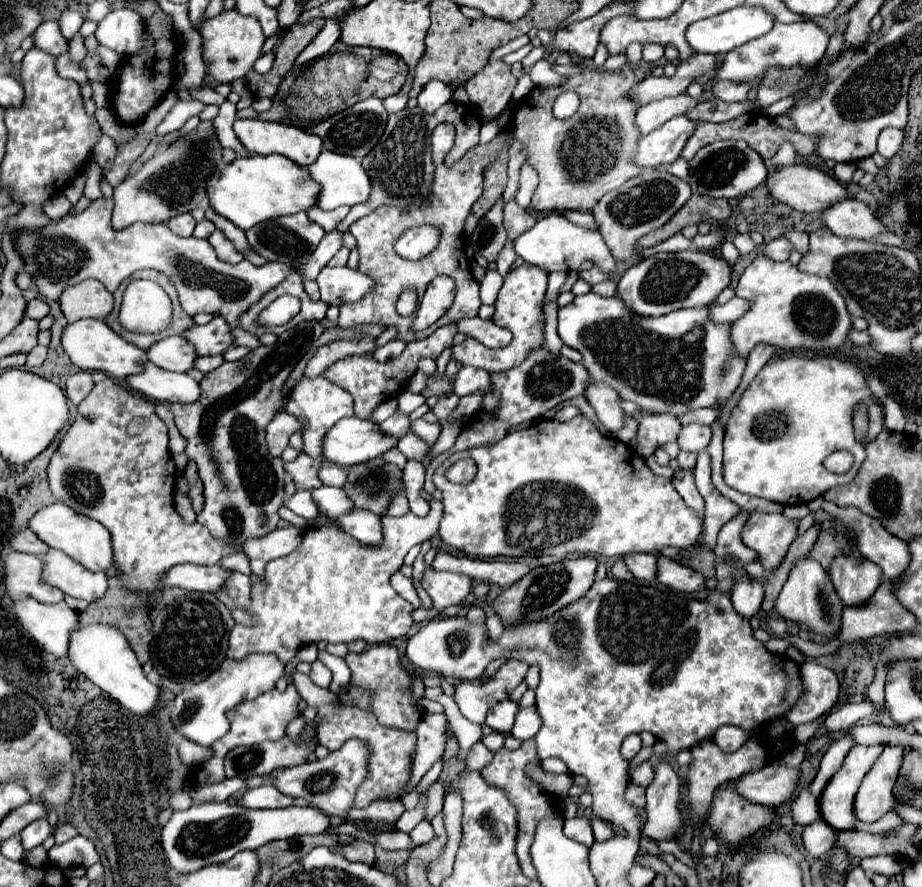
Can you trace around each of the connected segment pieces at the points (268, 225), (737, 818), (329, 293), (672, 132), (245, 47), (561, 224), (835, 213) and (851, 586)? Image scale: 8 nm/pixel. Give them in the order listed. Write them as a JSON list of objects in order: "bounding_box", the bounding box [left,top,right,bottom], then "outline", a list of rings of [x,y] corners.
[{"bounding_box":[246,212,326,268],"outline":[[[298,212],[292,216],[280,216],[274,220],[266,220],[260,222],[256,226],[252,226],[250,230],[246,230],[246,238],[250,248],[264,256],[270,262],[286,262],[286,264],[294,264],[294,268],[298,268],[300,264],[304,264],[304,260],[308,260],[308,256],[314,252],[316,244],[322,240],[326,232],[308,220],[306,212]]]},{"bounding_box":[706,782,778,844],"outline":[[[726,782],[714,794],[706,822],[724,842],[736,844],[772,824],[776,816],[778,814],[772,806],[752,804],[742,796],[736,796],[736,792],[732,792],[732,782]]]},{"bounding_box":[316,266,376,308],"outline":[[[326,266],[320,270],[316,282],[320,286],[320,298],[328,306],[338,308],[342,304],[360,302],[368,294],[368,290],[376,286],[374,278],[348,266]]]},{"bounding_box":[636,116,698,168],"outline":[[[674,116],[664,126],[646,134],[640,140],[636,162],[644,168],[650,168],[678,160],[688,138],[696,130],[696,124],[698,122],[690,120],[688,116]]]},{"bounding_box":[198,10,266,88],"outline":[[[236,10],[222,12],[216,18],[202,22],[198,32],[202,36],[202,60],[206,64],[206,76],[210,76],[210,82],[202,84],[202,88],[216,88],[218,84],[232,84],[234,80],[244,78],[254,68],[254,62],[262,56],[262,46],[266,40],[258,20],[252,16],[242,16]]]},{"bounding_box":[514,212,616,274],"outline":[[[550,212],[542,220],[538,220],[534,228],[530,228],[528,232],[524,232],[522,236],[518,236],[514,240],[514,248],[516,248],[518,256],[522,256],[530,264],[544,268],[546,272],[578,270],[584,260],[592,260],[606,274],[614,274],[614,270],[616,270],[616,266],[614,266],[616,260],[610,256],[600,232],[576,226],[570,220],[566,220],[566,216],[560,212]]]},{"bounding_box":[816,198,888,240],"outline":[[[850,198],[832,204],[830,208],[816,214],[816,218],[820,218],[828,230],[842,238],[872,240],[876,234],[888,232],[864,202]]]},{"bounding_box":[830,554,880,606],"outline":[[[858,554],[836,556],[830,564],[830,580],[844,606],[864,604],[880,584],[880,568]]]}]

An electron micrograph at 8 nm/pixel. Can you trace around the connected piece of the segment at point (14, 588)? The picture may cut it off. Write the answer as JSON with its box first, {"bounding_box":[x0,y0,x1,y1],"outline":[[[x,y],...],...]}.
{"bounding_box":[4,552,64,604],"outline":[[[10,552],[4,558],[4,588],[6,594],[14,600],[20,596],[32,596],[36,600],[42,600],[44,604],[54,604],[62,602],[64,594],[42,582],[40,572],[42,572],[42,558],[32,556],[32,554],[22,554],[22,552]]]}

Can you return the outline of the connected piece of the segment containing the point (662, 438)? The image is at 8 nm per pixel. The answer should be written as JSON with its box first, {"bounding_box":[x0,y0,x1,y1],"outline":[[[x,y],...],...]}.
{"bounding_box":[636,414,680,458],"outline":[[[658,414],[658,416],[642,416],[640,430],[638,430],[638,448],[636,452],[642,458],[654,454],[661,442],[674,442],[680,432],[680,422],[672,414]]]}

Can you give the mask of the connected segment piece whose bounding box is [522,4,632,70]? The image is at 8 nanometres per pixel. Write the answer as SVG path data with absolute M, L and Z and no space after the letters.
M610 4L592 18L572 22L566 28L556 30L552 36L552 42L548 46L542 44L540 48L530 50L530 54L522 60L524 70L528 70L534 62L542 60L542 56L546 52L568 52L568 54L576 54L580 58L592 58L596 52L596 44L600 40L600 30L604 28L604 24L608 20L612 20L614 16L628 14L628 8L632 8L632 4Z

